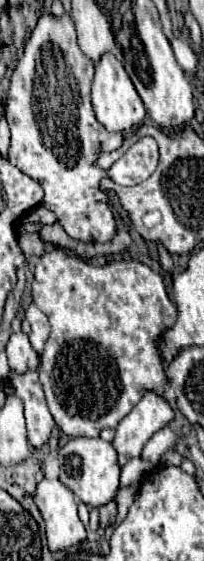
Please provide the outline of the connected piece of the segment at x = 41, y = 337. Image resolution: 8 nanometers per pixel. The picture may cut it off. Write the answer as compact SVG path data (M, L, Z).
M31 303L25 311L25 319L29 321L31 325L31 333L29 333L29 339L31 339L31 345L37 353L43 351L43 345L47 341L47 335L49 335L49 321L47 317L37 309L35 303Z

